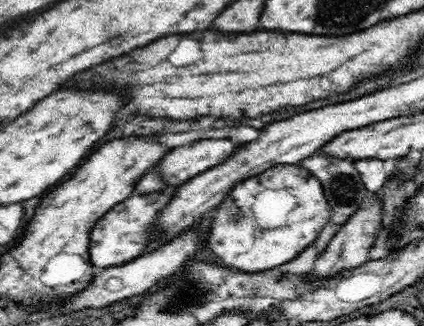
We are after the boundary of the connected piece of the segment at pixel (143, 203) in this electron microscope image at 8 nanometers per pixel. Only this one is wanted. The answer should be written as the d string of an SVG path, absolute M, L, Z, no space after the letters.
M163 191L150 192L147 194L133 193L123 202L119 202L102 216L89 238L89 256L93 266L97 268L107 268L110 265L122 265L141 256L147 242L151 242L153 235L153 224L159 216L159 212L169 204L172 196Z

